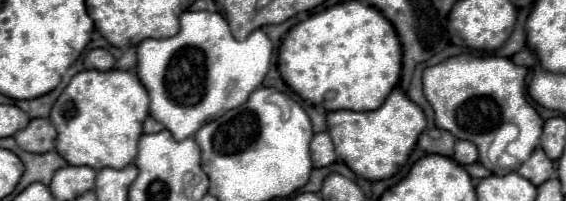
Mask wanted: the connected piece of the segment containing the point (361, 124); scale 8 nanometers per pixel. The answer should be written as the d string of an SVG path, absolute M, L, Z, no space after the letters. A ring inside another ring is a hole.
M395 89L385 103L375 111L331 111L327 113L327 131L333 139L335 153L347 167L369 181L393 177L405 163L407 155L417 143L419 133L425 129L425 113L403 91Z

